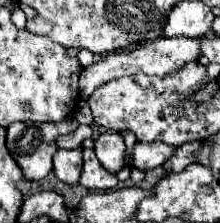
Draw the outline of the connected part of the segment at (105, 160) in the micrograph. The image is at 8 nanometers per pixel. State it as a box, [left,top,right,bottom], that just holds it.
[95,132,125,172]

